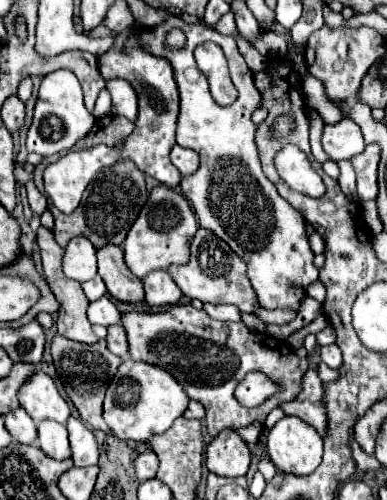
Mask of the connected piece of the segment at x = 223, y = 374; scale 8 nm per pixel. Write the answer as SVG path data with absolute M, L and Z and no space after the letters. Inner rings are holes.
M178 303L172 311L164 313L122 313L122 327L128 337L128 351L134 361L144 361L168 371L186 391L206 409L206 429L216 437L222 429L236 429L246 443L256 443L264 427L266 415L284 401L290 401L300 391L300 379L308 367L306 359L298 359L286 341L276 341L270 335L248 331L242 323L214 321L204 311L194 309L190 303ZM250 371L262 371L272 383L280 387L274 399L266 399L258 407L242 407L234 397L236 385Z

